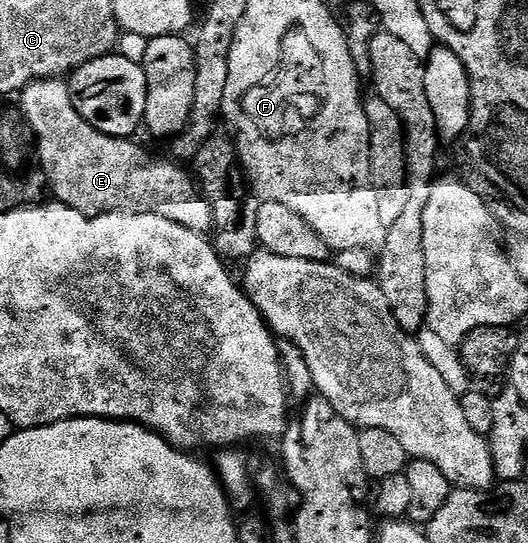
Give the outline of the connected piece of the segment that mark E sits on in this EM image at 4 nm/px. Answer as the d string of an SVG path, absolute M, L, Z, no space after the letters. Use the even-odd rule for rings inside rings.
M67 80L29 81L20 90L18 100L20 113L36 136L39 168L44 169L51 196L56 196L53 198L59 204L68 205L87 217L97 217L100 213L153 213L187 229L204 231L209 228L210 210L189 170L181 167L175 160L159 161L158 158L151 157L142 146L135 145L135 140L111 137L90 127L90 123L86 123L86 119L82 119L82 115L78 115L78 111L72 106Z

